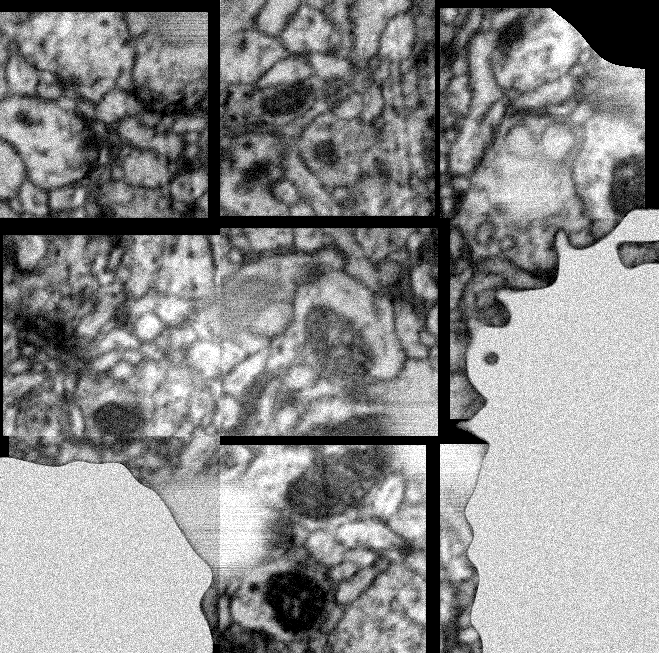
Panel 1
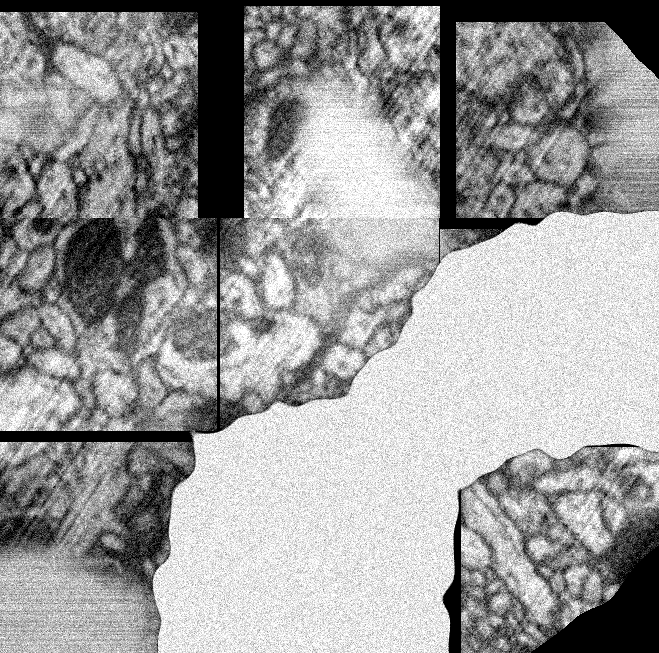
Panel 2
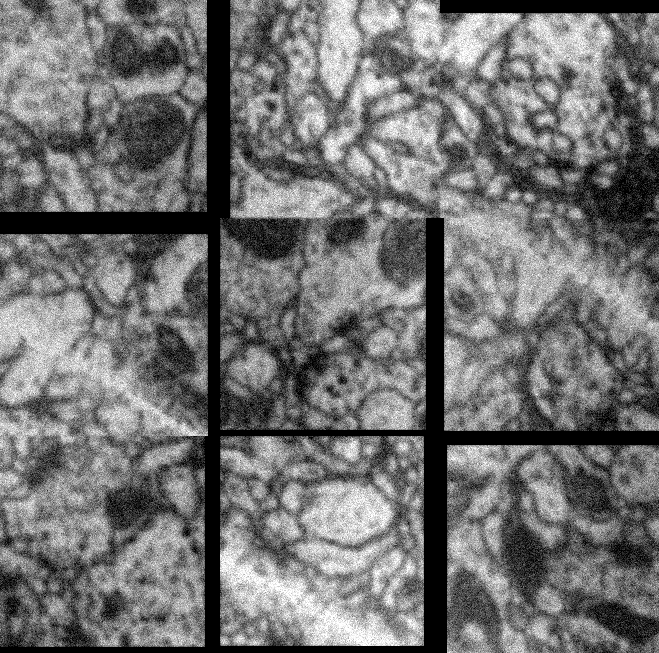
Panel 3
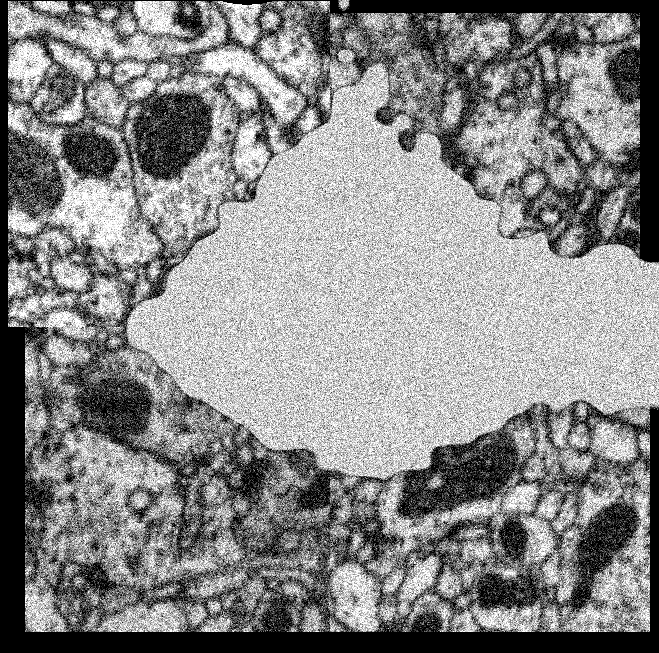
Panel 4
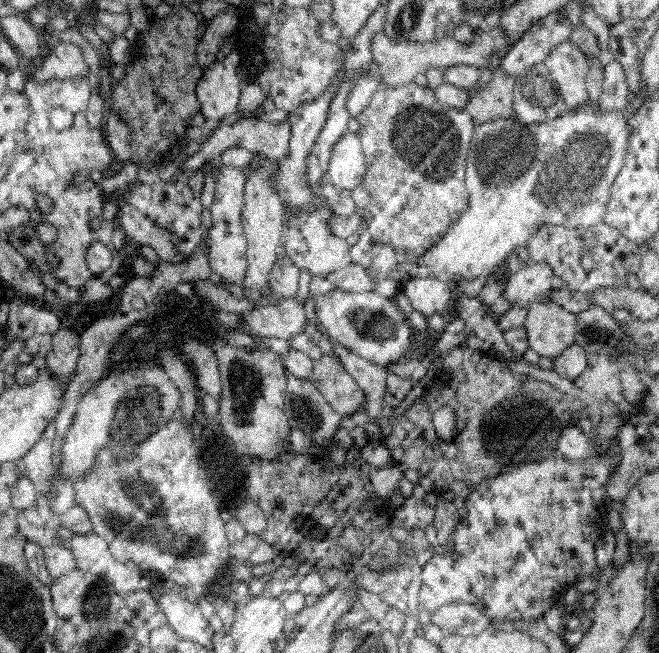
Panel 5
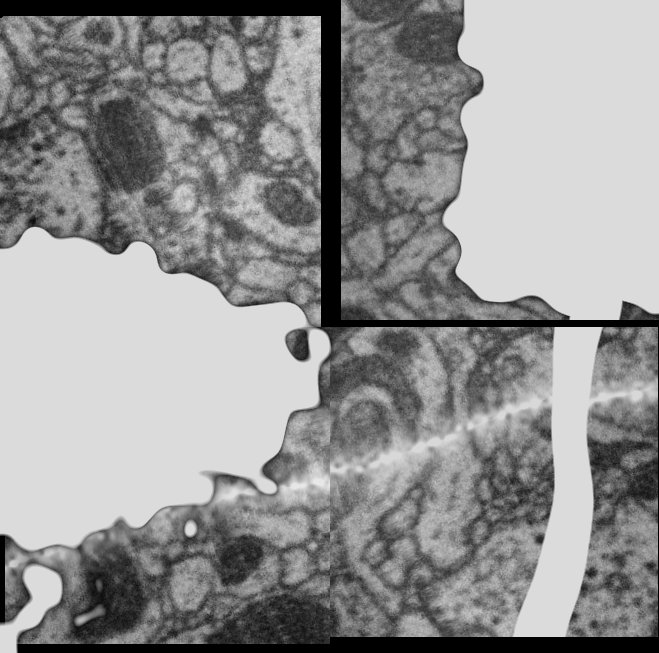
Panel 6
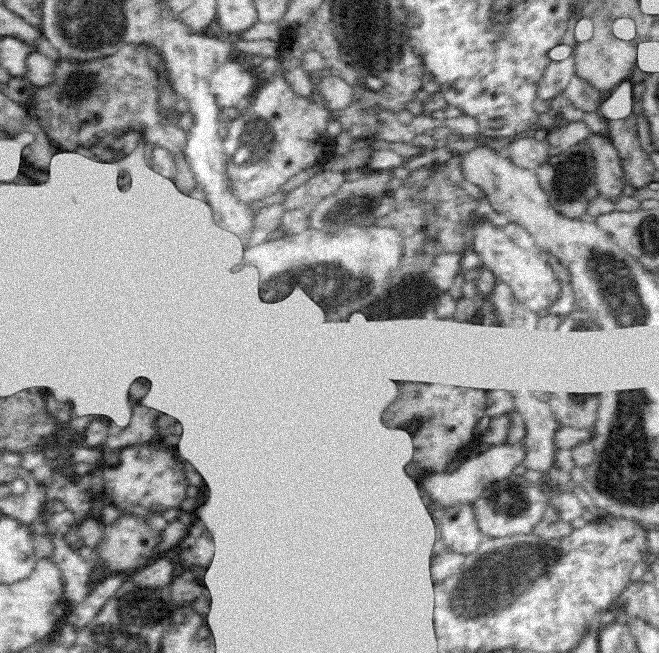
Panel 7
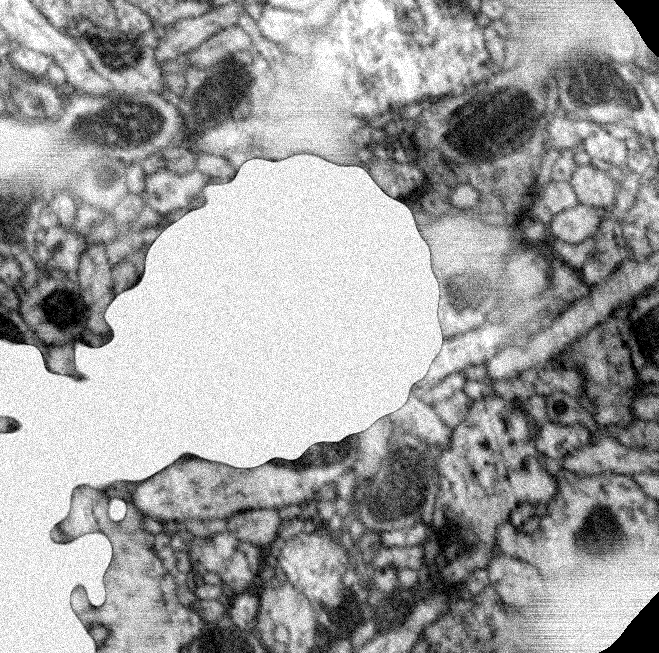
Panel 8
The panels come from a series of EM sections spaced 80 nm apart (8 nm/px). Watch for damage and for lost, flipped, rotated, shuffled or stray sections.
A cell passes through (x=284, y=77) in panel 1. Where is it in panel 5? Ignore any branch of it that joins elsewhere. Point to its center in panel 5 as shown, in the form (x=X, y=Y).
(x=266, y=139)

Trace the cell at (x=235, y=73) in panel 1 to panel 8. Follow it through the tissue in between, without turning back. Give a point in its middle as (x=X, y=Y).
(x=554, y=440)

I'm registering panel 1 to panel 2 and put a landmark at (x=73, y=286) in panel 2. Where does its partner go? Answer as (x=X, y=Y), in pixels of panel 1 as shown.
(x=354, y=494)

